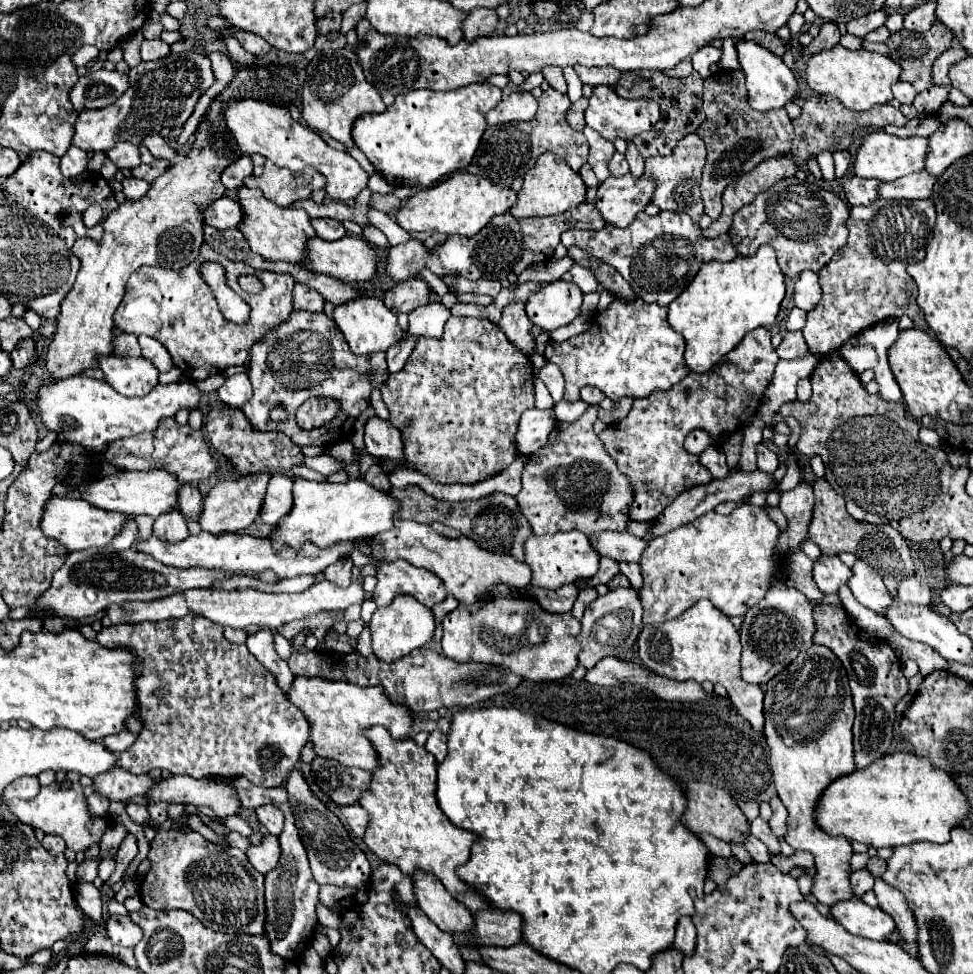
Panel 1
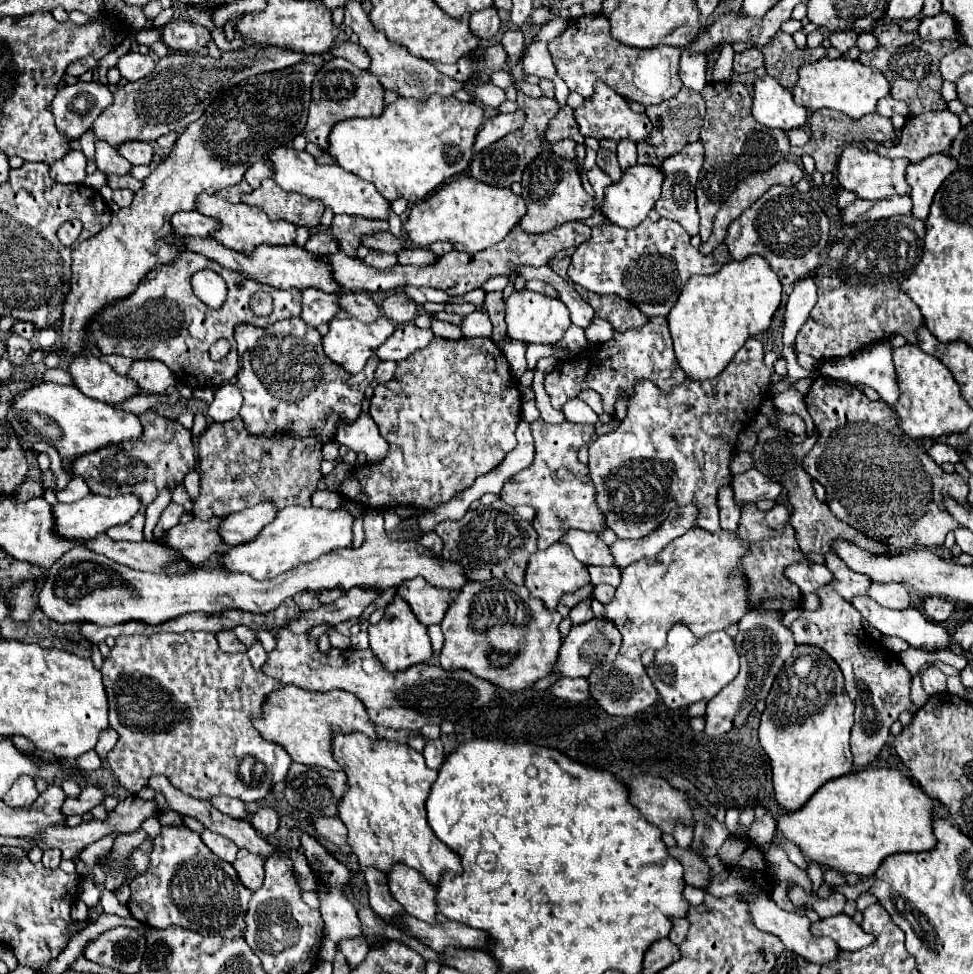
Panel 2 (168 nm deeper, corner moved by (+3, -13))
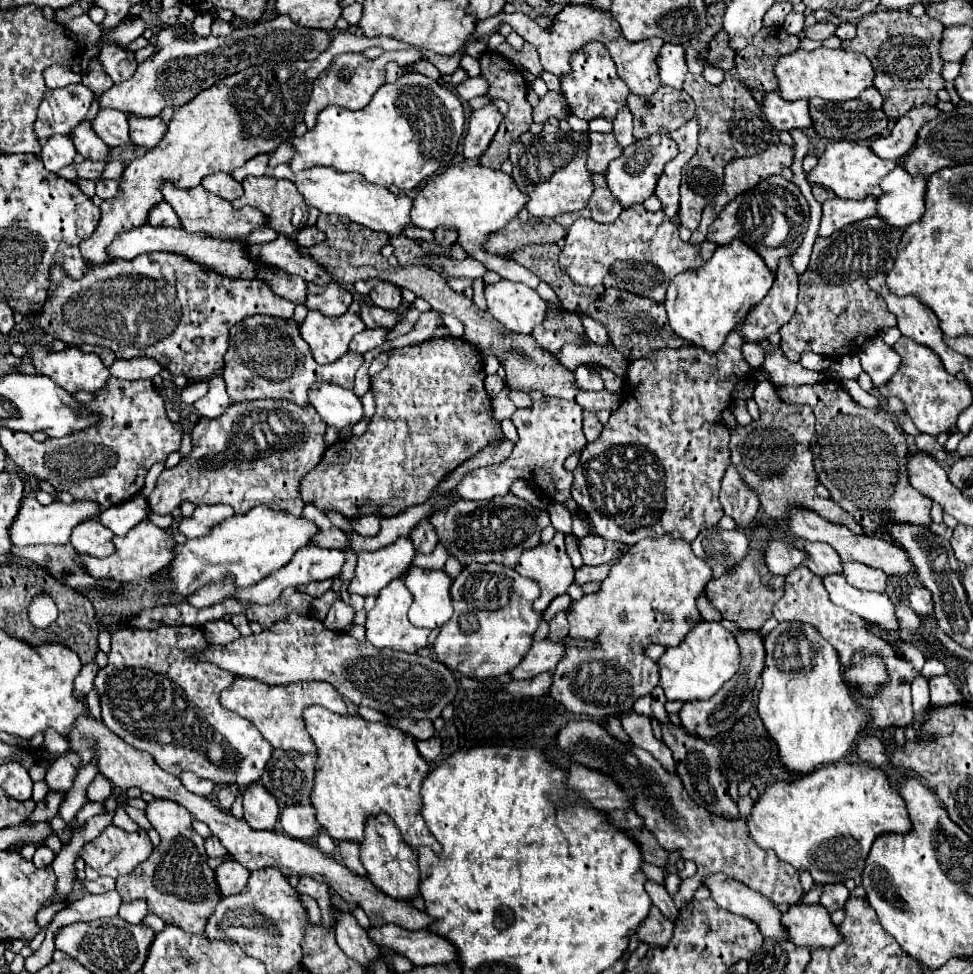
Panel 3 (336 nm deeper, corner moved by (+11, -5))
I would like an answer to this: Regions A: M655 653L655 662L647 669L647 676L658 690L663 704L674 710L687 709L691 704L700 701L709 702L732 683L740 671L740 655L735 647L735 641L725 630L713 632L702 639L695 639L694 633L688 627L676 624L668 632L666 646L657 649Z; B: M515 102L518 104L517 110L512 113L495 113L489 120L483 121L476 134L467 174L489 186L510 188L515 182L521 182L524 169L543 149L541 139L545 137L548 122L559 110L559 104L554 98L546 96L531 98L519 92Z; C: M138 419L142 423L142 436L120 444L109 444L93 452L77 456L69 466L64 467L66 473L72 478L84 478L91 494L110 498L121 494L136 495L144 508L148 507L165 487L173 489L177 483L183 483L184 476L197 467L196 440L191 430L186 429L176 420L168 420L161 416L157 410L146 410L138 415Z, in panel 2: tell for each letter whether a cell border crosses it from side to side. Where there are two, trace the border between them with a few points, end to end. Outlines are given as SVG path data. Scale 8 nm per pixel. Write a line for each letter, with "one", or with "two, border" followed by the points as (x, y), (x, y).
A: one
B: two, border (518, 109), (525, 113), (525, 119), (518, 129), (510, 131), (483, 149), (474, 152)
C: one

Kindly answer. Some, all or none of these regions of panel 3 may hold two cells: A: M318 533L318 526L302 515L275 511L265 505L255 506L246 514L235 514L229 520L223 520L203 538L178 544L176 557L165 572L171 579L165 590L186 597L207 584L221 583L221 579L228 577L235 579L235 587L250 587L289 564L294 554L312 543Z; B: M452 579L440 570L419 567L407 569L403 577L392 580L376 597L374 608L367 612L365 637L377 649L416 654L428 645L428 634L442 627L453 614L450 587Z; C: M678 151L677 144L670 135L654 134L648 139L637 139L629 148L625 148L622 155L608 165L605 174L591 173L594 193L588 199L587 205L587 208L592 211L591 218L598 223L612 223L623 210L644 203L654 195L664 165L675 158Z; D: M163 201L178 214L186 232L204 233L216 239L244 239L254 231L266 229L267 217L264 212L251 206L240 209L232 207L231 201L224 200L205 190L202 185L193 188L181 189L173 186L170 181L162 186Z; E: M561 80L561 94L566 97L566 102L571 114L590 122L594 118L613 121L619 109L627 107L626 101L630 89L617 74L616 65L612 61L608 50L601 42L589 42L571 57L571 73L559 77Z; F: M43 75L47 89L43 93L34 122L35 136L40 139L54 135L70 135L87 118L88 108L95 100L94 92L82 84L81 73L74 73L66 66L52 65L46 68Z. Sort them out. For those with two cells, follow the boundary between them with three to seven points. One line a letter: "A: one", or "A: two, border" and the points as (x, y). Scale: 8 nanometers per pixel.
A: one
B: two, border (403, 577), (404, 585), (412, 597), (407, 617), (414, 625), (425, 627), (429, 631)
C: two, border (605, 174), (605, 184), (611, 195), (623, 209)
D: one
E: one
F: two, border (80, 82), (63, 86), (47, 89)

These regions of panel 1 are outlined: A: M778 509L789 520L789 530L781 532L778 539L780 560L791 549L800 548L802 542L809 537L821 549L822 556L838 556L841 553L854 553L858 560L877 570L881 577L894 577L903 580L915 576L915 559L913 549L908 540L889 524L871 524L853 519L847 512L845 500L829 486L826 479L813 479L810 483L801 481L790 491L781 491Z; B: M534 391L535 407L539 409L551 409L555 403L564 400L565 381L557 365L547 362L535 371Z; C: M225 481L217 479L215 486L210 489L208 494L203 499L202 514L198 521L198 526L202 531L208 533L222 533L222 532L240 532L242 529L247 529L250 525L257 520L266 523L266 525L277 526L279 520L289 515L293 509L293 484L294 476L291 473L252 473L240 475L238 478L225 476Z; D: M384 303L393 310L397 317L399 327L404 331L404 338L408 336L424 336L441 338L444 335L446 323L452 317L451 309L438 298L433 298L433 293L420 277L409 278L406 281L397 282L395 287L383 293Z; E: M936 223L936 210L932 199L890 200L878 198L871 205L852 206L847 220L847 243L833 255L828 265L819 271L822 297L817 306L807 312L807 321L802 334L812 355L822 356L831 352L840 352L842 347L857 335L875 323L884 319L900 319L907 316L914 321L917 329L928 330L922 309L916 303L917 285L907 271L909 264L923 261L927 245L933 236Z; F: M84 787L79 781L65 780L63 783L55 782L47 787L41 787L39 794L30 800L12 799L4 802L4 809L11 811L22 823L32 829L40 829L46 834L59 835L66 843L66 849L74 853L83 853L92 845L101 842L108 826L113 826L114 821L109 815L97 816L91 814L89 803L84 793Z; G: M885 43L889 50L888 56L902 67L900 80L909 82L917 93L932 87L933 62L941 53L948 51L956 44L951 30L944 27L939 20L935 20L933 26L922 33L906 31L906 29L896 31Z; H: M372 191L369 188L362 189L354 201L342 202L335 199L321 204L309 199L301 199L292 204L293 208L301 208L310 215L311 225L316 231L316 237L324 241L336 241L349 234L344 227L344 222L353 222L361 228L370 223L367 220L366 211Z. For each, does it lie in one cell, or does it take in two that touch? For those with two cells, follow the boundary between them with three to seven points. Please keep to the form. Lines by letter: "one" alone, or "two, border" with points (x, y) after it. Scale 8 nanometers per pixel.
A: two, border (812, 481), (814, 506), (808, 525), (808, 536)
B: two, border (535, 377), (542, 382), (555, 402)
C: two, border (272, 474), (257, 517), (258, 519)
D: two, border (433, 298), (425, 304), (417, 306), (407, 315), (408, 328), (406, 332)
E: one
F: one
G: one
H: two, border (311, 218), (332, 217), (343, 222)

